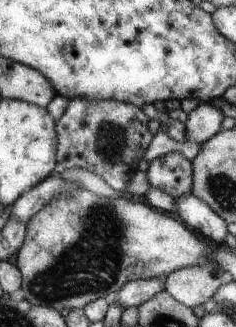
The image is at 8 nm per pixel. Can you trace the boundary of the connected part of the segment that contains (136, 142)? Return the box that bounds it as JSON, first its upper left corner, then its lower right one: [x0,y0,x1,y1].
[56,99,153,192]

